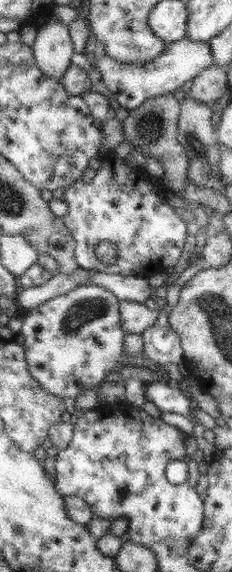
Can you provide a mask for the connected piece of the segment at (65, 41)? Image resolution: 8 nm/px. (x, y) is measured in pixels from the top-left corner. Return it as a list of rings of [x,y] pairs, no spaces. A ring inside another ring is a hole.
[[[48,16],[37,29],[36,39],[31,46],[36,65],[46,77],[63,78],[74,52],[68,25]]]

